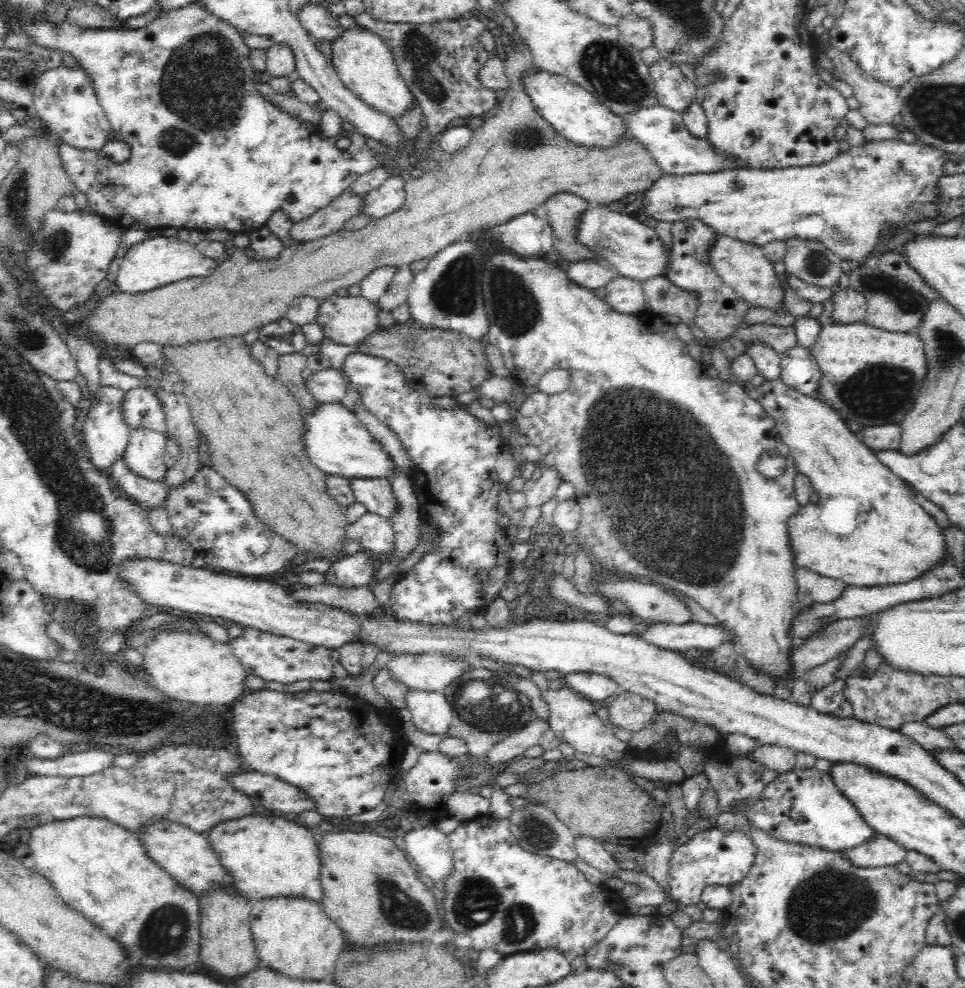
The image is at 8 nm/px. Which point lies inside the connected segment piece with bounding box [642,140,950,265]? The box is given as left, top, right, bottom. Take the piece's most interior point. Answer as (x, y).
(843, 204)

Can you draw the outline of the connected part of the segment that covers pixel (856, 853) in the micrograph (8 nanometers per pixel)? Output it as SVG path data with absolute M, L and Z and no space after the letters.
M876 833L865 843L846 850L846 855L858 867L896 867L907 861L907 851L902 845L890 842L887 836Z

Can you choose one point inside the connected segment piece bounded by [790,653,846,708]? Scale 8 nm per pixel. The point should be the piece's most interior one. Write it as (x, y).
(804, 688)

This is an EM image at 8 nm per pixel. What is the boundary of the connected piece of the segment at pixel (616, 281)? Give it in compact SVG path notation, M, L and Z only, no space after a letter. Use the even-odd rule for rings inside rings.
M618 276L610 280L605 290L605 300L614 311L634 314L643 312L647 306L643 297L642 285L638 281Z

